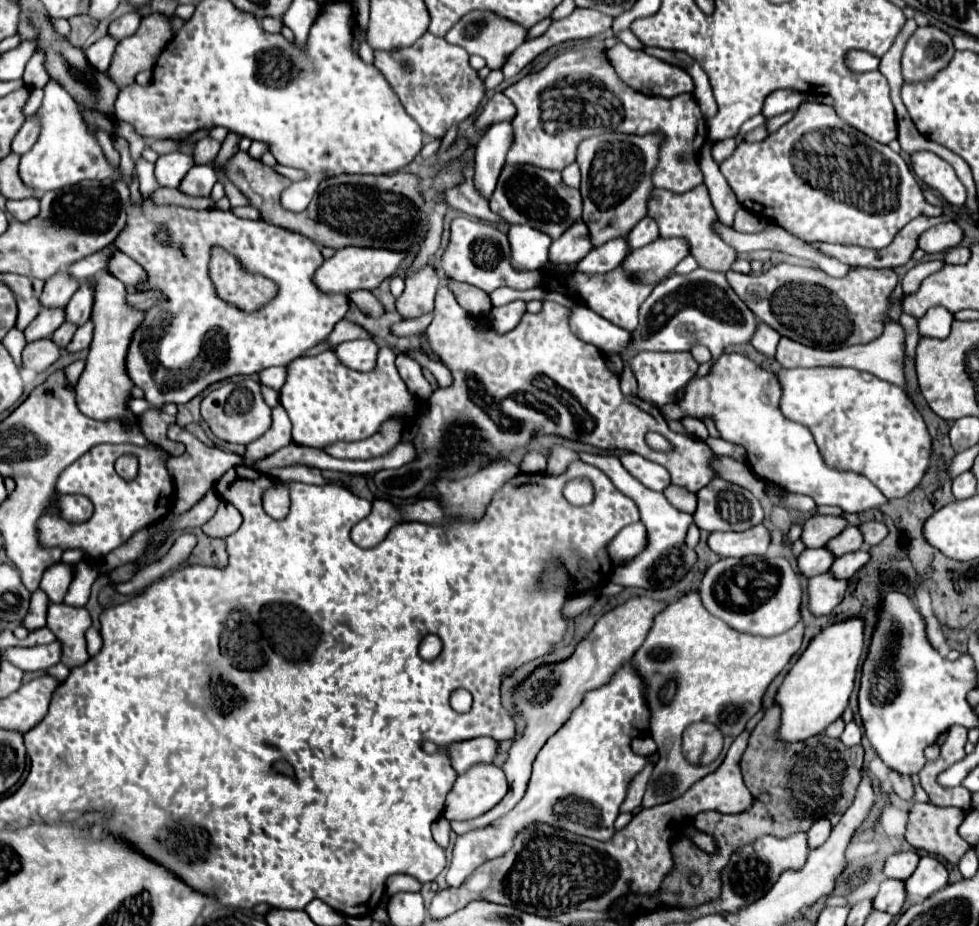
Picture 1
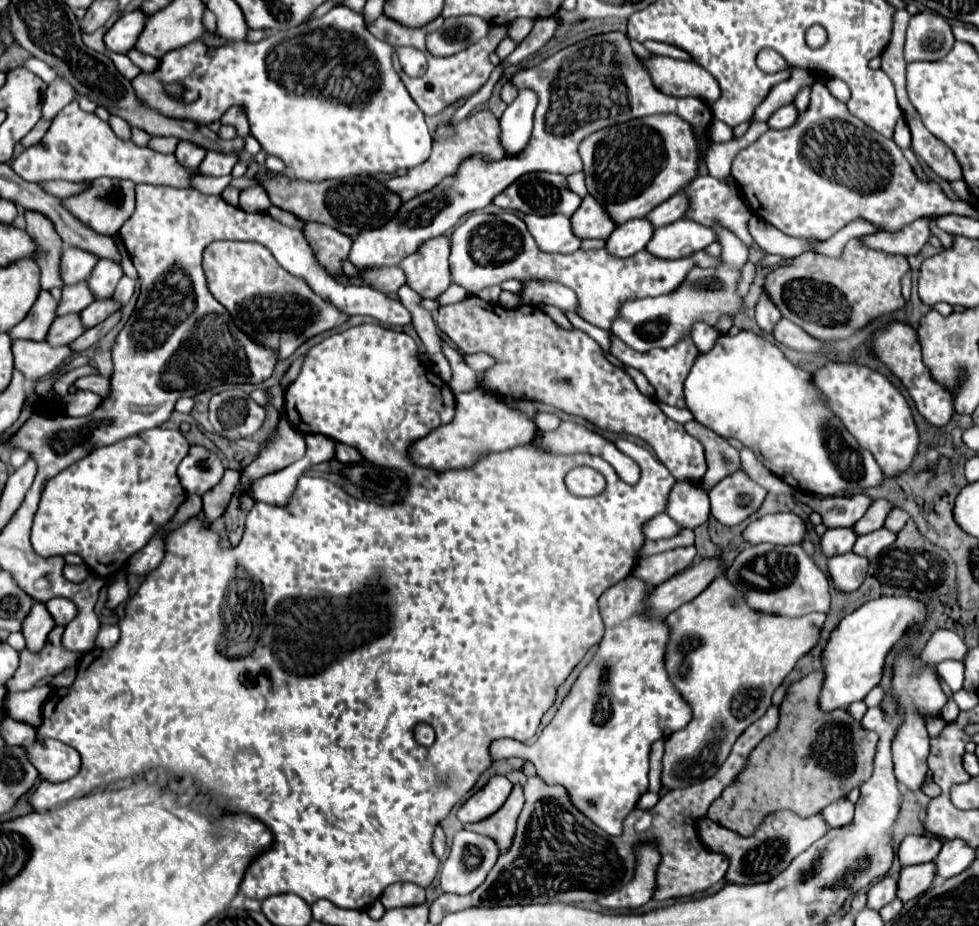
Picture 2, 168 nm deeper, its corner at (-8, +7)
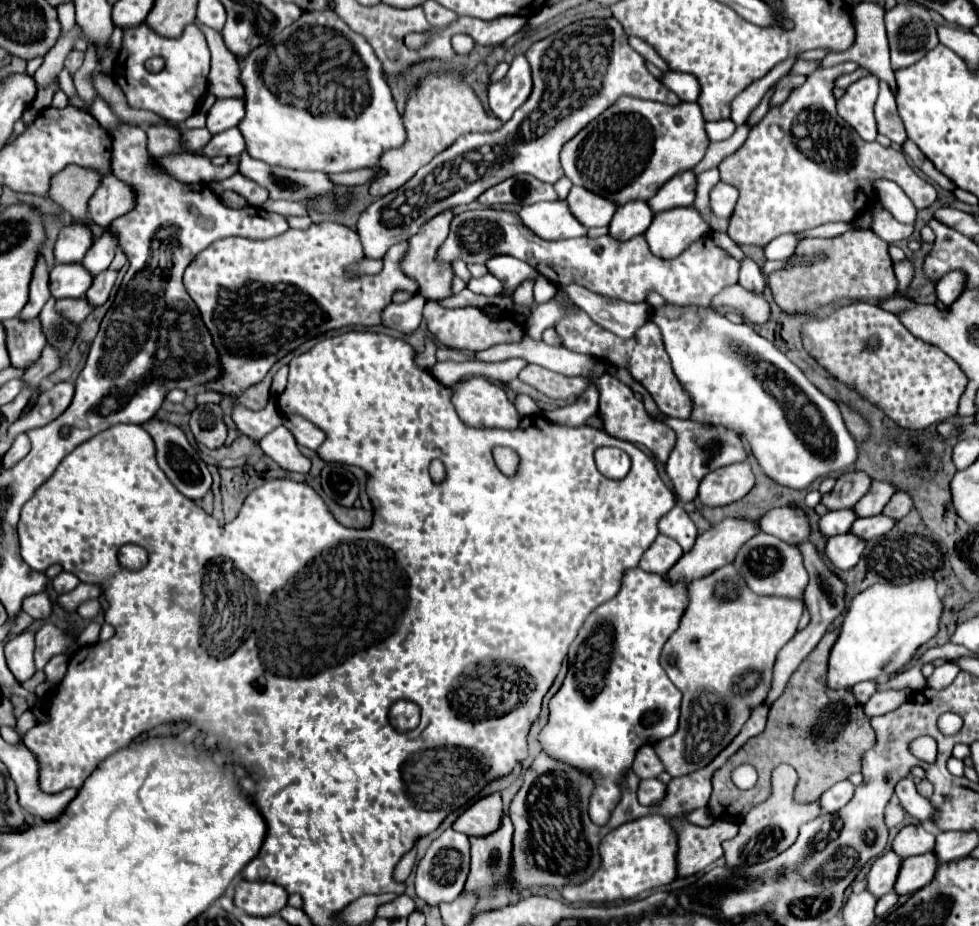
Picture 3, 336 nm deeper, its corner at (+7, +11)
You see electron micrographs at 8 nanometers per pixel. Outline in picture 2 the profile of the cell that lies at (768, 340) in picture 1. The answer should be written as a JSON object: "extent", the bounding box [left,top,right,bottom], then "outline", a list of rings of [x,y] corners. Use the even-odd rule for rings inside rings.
{"extent":[757,290,781,332],"outline":[[[763,290],[761,296],[759,296],[759,302],[757,302],[757,324],[759,324],[763,330],[771,332],[775,320],[779,320],[779,318],[781,318],[779,308],[773,304],[773,300],[769,298],[769,294]]]}

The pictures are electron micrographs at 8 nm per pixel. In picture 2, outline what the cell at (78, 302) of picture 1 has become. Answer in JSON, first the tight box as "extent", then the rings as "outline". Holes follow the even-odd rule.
{"extent":[89,260,123,298],"outline":[[[99,260],[97,266],[93,268],[91,276],[89,276],[89,288],[91,292],[95,294],[95,298],[107,298],[107,296],[113,296],[115,292],[115,286],[119,282],[119,278],[123,276],[123,268],[119,262],[113,262],[113,260]]]}

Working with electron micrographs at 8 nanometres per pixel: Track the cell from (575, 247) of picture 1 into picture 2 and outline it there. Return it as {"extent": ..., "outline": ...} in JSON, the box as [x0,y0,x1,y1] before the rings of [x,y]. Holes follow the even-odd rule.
{"extent":[571,194,617,240],"outline":[[[591,194],[583,198],[577,212],[571,216],[571,224],[573,224],[573,232],[583,240],[607,238],[617,228],[617,224],[611,220],[607,210]]]}

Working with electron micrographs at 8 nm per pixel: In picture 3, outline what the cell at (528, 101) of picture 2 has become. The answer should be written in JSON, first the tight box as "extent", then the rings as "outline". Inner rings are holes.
{"extent":[488,56,532,122],"outline":[[[516,56],[504,80],[492,84],[488,90],[490,108],[494,116],[500,118],[502,122],[508,122],[516,112],[516,108],[528,98],[530,90],[532,90],[530,66],[524,56]]]}

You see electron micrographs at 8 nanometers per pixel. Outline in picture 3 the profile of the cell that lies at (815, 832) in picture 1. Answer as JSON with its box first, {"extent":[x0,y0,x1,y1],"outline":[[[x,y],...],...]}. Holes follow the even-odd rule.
{"extent":[820,780,854,814],"outline":[[[844,780],[844,782],[838,782],[838,784],[834,784],[832,788],[828,788],[822,796],[820,796],[820,808],[824,810],[824,812],[828,812],[828,814],[832,814],[832,812],[838,812],[840,808],[844,808],[846,806],[846,802],[852,798],[852,794],[854,794],[854,786],[848,782],[848,780]]]}

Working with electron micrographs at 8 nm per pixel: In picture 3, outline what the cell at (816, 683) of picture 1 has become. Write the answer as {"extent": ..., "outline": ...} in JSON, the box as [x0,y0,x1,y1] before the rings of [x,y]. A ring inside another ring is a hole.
{"extent":[828,580,942,690],"outline":[[[914,580],[904,586],[874,584],[872,588],[856,594],[850,602],[850,610],[844,616],[840,636],[834,642],[828,658],[828,688],[844,690],[864,680],[886,680],[892,672],[902,672],[906,662],[914,656],[916,648],[928,642],[938,632],[938,620],[942,612],[942,600],[936,592],[936,580]]]}

